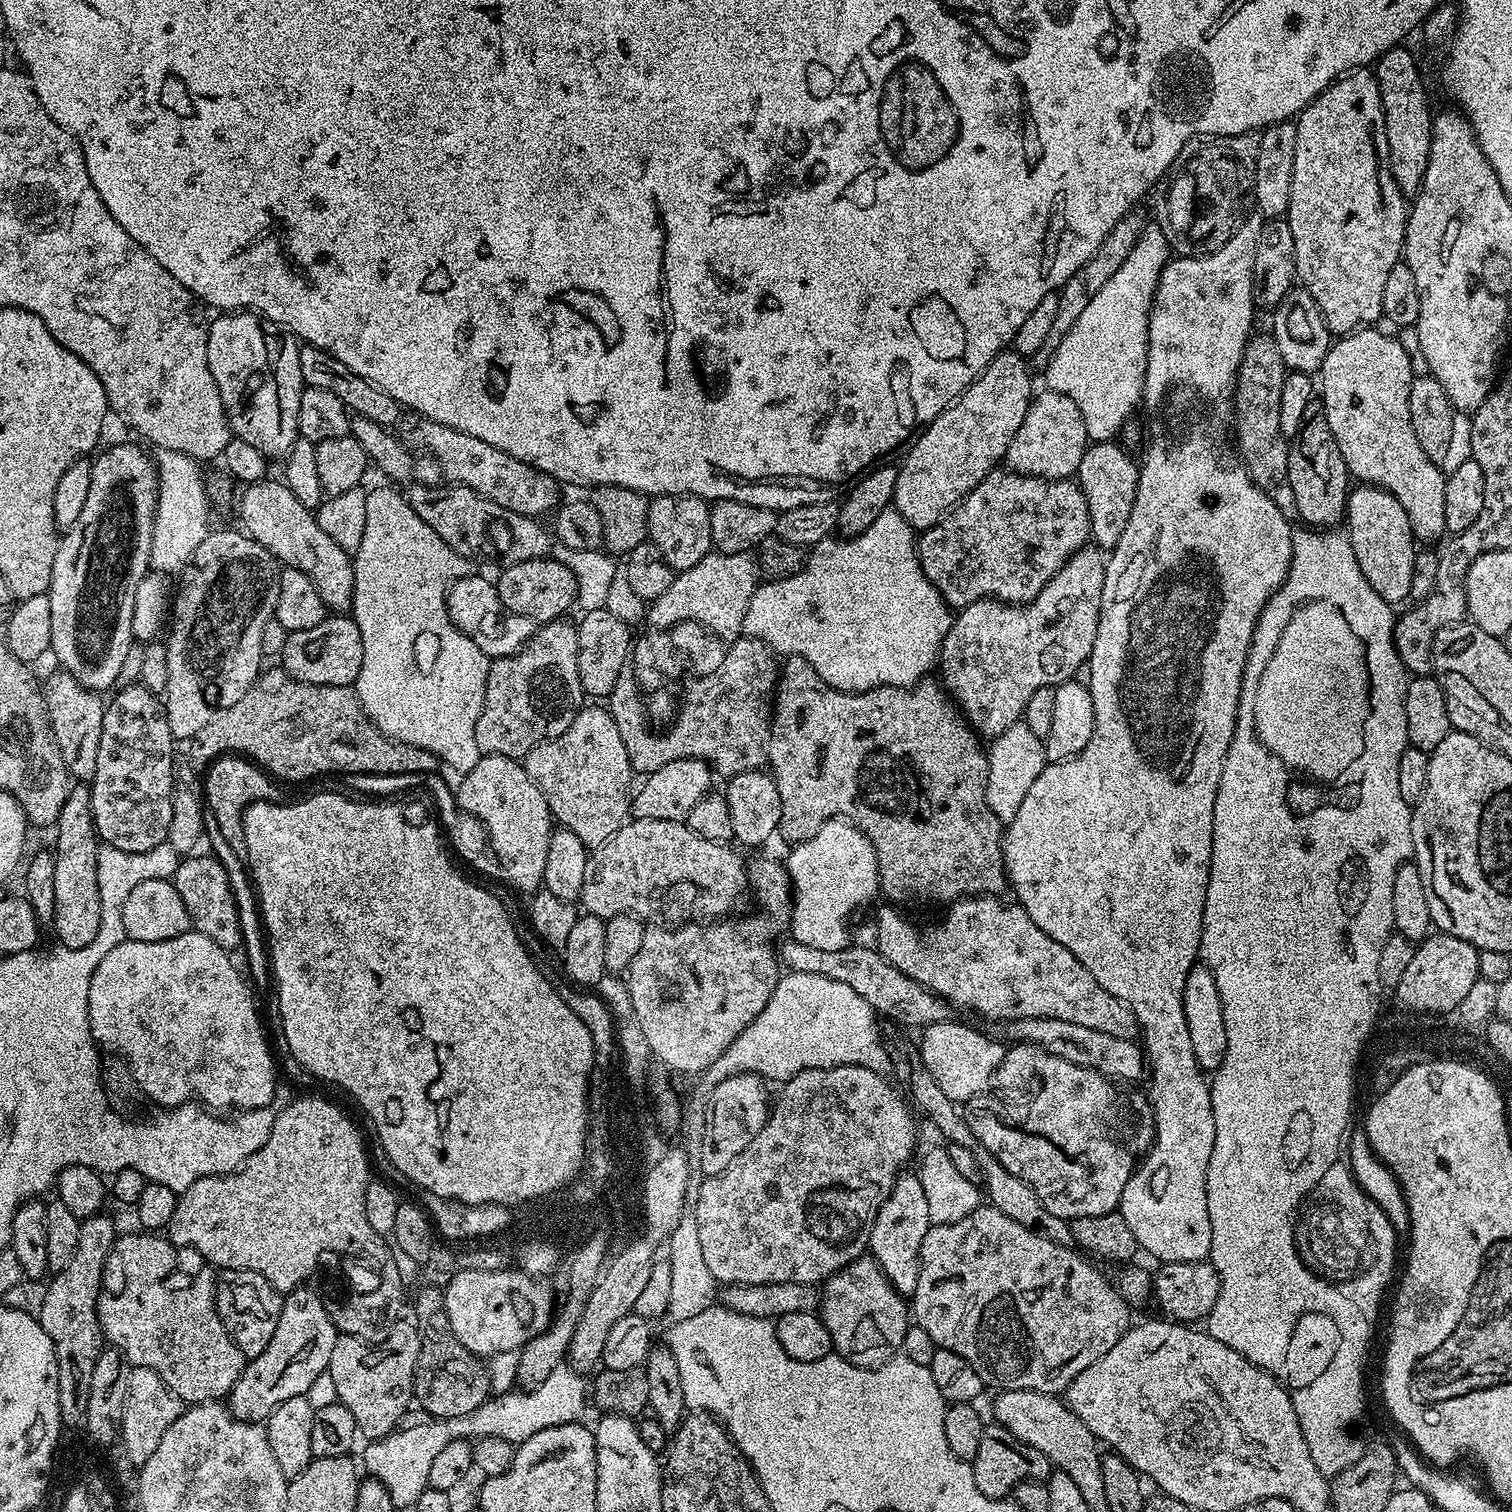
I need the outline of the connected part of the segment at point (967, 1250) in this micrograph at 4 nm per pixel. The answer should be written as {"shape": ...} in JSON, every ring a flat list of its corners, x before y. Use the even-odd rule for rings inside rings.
{"shape":[[979,1206,972,1213,967,1214,961,1221,953,1224,933,1224,928,1229,926,1238,922,1238,920,1247,920,1273,918,1274,918,1286,910,1298,910,1316,914,1321,915,1327,926,1330,930,1338,934,1338,937,1348,945,1348,958,1358,962,1358,982,1378,982,1382,989,1389,995,1390,1030,1390,1031,1392,1046,1392,1049,1394,1063,1393,1118,1338,1122,1338,1126,1331,1126,1324,1123,1324,1124,1315,1127,1314,1129,1306,1124,1297,1122,1297,1114,1287,1111,1279,1106,1280,1102,1273,1095,1268,1091,1259,1085,1258,1079,1251,1066,1247,1063,1243,1048,1236,1041,1234,1035,1227,1028,1227,1025,1224,1019,1224,1013,1218,1007,1217,1002,1211,991,1206]]}

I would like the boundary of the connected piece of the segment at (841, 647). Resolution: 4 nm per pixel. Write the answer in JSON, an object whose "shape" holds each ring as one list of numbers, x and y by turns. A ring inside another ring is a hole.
{"shape":[[890,506,882,514,878,514,878,519,874,521,869,529,862,534,851,538,829,538,813,544,810,555,804,561,804,569,798,574,794,574,785,580,772,580,761,583,756,589,756,593,750,598,750,606,746,606,746,618,744,619,743,635,753,640,760,640,768,645,773,653,781,657,801,656,818,670,818,674,827,682,829,688,837,688,839,692,869,692,875,688,911,688,925,679,928,671,937,667,940,659,940,647,944,645,949,630,952,628,954,619,953,609,945,604,940,592,926,578,926,574,920,565,917,545,910,537,910,529,906,518,897,512,895,507]]}

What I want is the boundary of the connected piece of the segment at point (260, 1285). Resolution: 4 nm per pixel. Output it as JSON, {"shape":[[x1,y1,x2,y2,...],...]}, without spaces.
{"shape":[[226,1268,219,1275,215,1277,216,1313,222,1326,226,1326,230,1338,238,1346,238,1350,242,1350,244,1357,262,1354,262,1350,266,1350,266,1345,270,1343,274,1329,278,1327,281,1293,270,1286,270,1282,262,1278,262,1274,254,1274,250,1270]]}

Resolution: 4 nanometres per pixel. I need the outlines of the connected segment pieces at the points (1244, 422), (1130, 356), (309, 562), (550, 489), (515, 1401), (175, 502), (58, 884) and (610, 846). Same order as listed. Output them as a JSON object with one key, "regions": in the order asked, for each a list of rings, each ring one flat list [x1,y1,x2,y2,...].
{"regions":[[[1253,335,1244,347,1244,357,1240,363,1238,379,1234,389,1234,416,1240,423,1240,433,1234,436,1234,444,1238,455,1244,462,1244,469,1250,474,1252,482,1265,490,1273,490,1285,483,1288,478,1288,445,1289,441,1282,434,1282,422,1278,422,1278,402,1282,398,1282,386,1286,369,1282,362,1282,354,1278,354,1278,346,1271,335]],[[1159,226,1145,227,1138,238,1134,250,1130,250,1130,258,1118,266,1118,271,1106,286,1090,300,1078,322,1072,324,1060,342,1052,361,1048,364,1047,387,1054,392,1069,396,1082,410,1082,418,1086,422,1089,441,1112,440,1129,423,1128,415,1141,403,1144,394,1144,375,1148,365,1149,318,1152,313,1152,300,1156,296,1156,287,1160,281,1162,270,1170,259,1170,249]],[[265,478,257,484,249,484,243,489,244,493,241,496,239,493,238,504,240,500,240,520,244,523,243,531,251,540,261,544,270,555,276,557,284,568,302,570,302,574,306,574,306,578,314,582,325,609,336,614,351,609,353,557,342,550,342,546,338,546,338,542,330,538,330,534,323,532,322,526,318,526,313,509,302,506,302,502,298,502,298,498,294,498,294,494,290,494,290,490,279,479,272,479]],[[423,418,415,422,411,443,421,444,440,463,452,484,465,484,490,502,523,516,544,518,561,503,562,485,550,474,506,454,506,450,498,450,498,446,490,446,490,442,482,442,482,438,470,438,470,434,462,434,462,430]],[[563,1364,538,1387,493,1395,470,1414,458,1414,458,1418,445,1420,432,1418,426,1426,412,1427,410,1430,396,1429,381,1440,365,1443,363,1471,365,1468,369,1477,380,1480,382,1486,390,1490,390,1498,397,1510,411,1509,428,1487,430,1466,442,1446,450,1446,450,1442,455,1440,471,1441,481,1436,506,1438,517,1445,550,1424,577,1423,583,1417,584,1400,586,1404,586,1384,582,1380,583,1377,576,1370]],[[156,448,156,517,152,525,152,563,151,571,165,574,179,574,190,562,194,550,202,546,208,537,208,486,205,473,200,473,201,465,191,456,182,454,178,450]],[[77,783,66,798,66,806,58,814,54,825,54,914,51,927,56,927,56,936,65,948,81,948,94,942,100,921,100,886,96,849,98,837,92,820,91,790,87,783]],[[635,818,629,819,625,822,617,832,609,838,606,842,602,842,602,846,594,849,590,856,590,875,584,881,584,888,580,891,579,903,584,904,583,911,590,916,596,916,602,921,607,921,614,918,618,914,626,914,629,912,632,916,639,916,641,920,651,921,651,916,661,916,661,921,667,922,669,925,676,926,681,922,687,921,689,917,693,921,708,921,715,922,721,918,727,917,728,912,740,899,743,898,744,892,749,891,750,885,748,882,748,869,746,867,746,860,743,860,737,849,731,843,719,844,718,842,710,842,710,838,698,838,698,834,694,834,694,830,688,828,687,823,678,820,637,820]]]}

